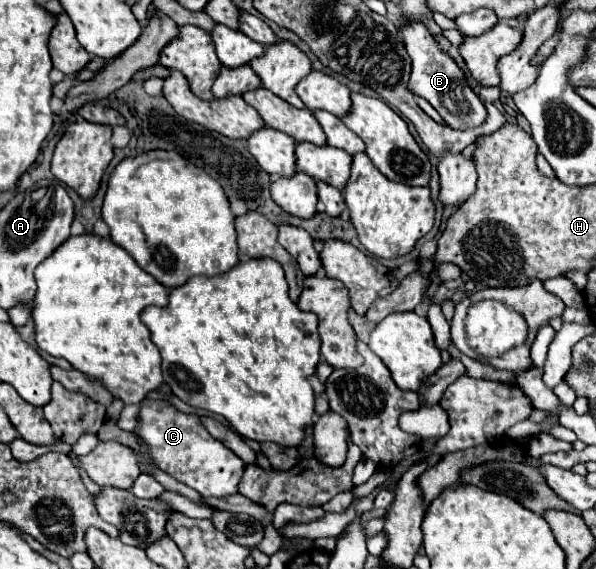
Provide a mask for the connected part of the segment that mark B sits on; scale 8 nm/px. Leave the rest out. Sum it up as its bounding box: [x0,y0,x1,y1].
[400,21,488,131]

